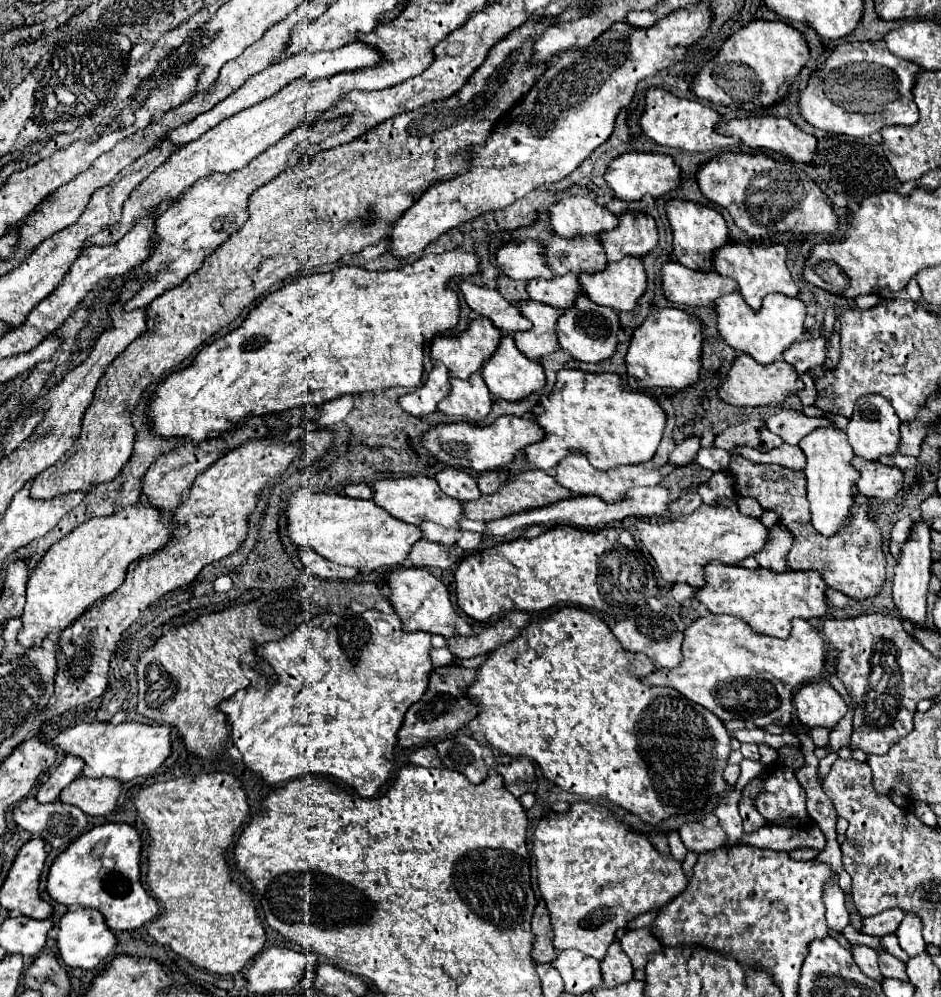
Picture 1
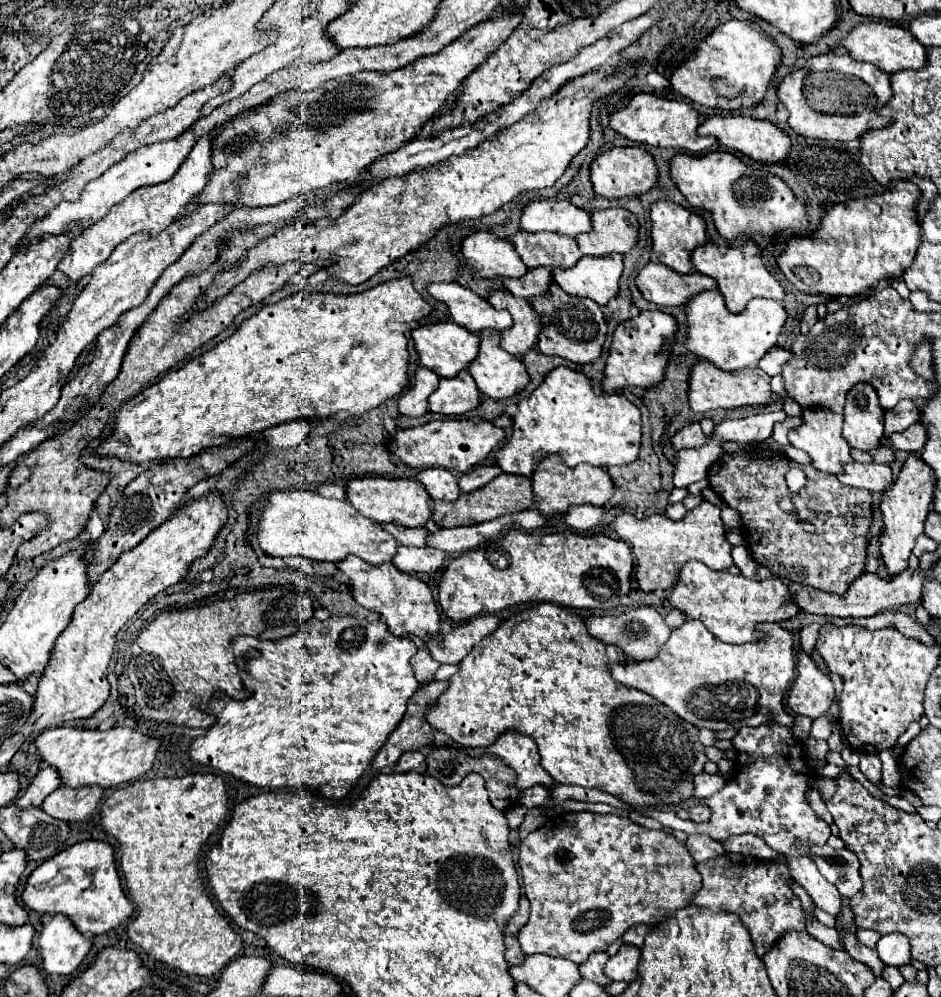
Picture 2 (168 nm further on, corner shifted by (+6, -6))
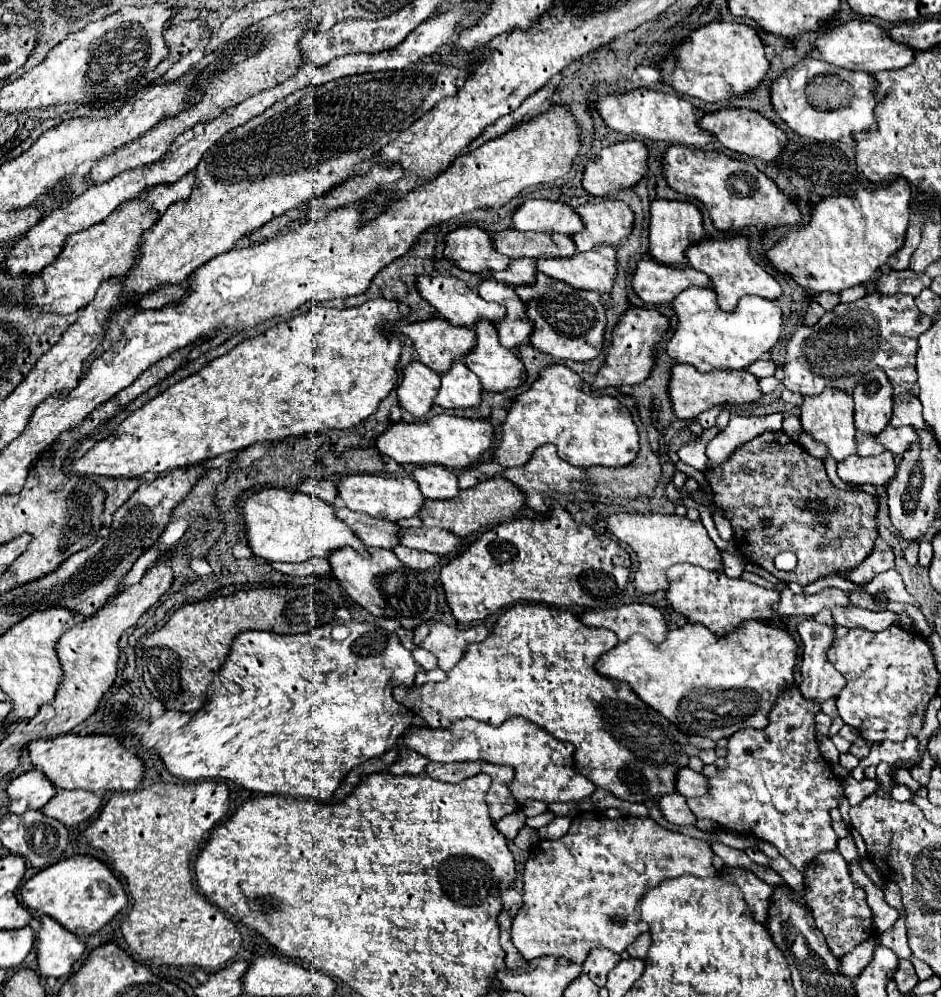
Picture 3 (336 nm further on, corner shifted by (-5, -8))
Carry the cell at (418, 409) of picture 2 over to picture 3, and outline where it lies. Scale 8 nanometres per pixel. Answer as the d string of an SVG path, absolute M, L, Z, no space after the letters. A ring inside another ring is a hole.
M419 361L409 363L403 371L403 381L397 387L401 407L413 417L425 417L433 407L439 385L439 373L431 371Z

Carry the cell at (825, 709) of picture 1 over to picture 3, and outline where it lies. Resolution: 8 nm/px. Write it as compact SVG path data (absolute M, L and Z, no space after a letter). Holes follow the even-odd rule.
M805 619L797 625L797 633L803 641L803 663L801 663L801 685L799 685L799 691L803 693L803 697L807 701L817 701L817 703L823 703L827 701L827 697L835 699L841 689L845 687L845 679L841 677L839 671L833 669L833 665L827 661L827 649L831 647L833 643L833 627L827 627L827 625L821 625L817 623L815 619Z

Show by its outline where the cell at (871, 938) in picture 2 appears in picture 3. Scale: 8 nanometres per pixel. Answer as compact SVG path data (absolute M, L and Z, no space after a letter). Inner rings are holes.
M873 933L871 941L863 941L863 945L857 945L851 953L843 955L841 957L841 971L847 977L855 979L871 963L871 953L875 953L875 949L881 945L879 941L881 941L879 933Z

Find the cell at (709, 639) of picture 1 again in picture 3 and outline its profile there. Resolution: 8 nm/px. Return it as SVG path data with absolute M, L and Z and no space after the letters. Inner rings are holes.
M747 621L735 633L717 639L705 625L685 623L679 629L667 633L665 643L651 643L643 635L635 635L625 643L619 643L609 653L601 655L595 669L605 677L627 681L631 689L655 711L663 713L671 723L689 735L703 735L713 741L731 737L741 727L765 729L769 725L769 711L783 689L793 683L793 667L797 661L797 643L793 637L763 621Z

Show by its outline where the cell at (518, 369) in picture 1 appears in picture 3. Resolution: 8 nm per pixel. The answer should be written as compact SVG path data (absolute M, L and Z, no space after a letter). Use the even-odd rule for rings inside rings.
M477 323L477 347L463 359L463 363L479 377L485 391L509 391L523 383L523 363L517 351L511 351L499 343L499 335L493 323Z

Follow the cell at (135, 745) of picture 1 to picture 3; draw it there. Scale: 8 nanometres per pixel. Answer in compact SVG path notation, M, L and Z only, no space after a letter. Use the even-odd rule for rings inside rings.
M57 735L29 743L29 757L57 789L85 789L93 793L133 791L145 775L143 759L111 735Z

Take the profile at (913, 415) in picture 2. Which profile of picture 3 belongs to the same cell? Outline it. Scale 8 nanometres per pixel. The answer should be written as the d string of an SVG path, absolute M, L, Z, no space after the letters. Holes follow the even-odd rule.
M903 393L895 397L893 405L893 417L891 417L893 427L909 425L915 429L923 429L923 415L921 415L921 401L913 393Z

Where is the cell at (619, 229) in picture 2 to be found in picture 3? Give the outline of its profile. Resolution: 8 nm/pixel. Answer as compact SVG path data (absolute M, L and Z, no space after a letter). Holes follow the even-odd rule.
M623 201L585 203L575 209L585 229L573 235L577 251L589 251L599 245L619 247L633 231L633 211Z

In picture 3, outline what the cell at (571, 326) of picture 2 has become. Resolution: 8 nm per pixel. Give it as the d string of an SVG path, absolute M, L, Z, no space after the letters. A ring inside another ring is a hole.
M543 273L537 275L535 285L515 287L515 293L527 303L527 315L535 321L531 333L531 345L535 345L535 349L573 361L591 361L601 353L607 319L599 293L573 289Z

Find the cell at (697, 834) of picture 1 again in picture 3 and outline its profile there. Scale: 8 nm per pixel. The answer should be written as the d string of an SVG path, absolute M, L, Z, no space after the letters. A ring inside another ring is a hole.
M793 685L781 697L771 709L769 715L769 727L767 729L739 729L729 737L729 753L727 753L727 765L719 769L715 777L709 777L709 793L705 797L687 799L691 811L697 815L697 819L711 819L717 825L721 825L727 831L735 831L747 837L755 837L761 841L771 843L777 847L777 851L801 873L805 873L805 867L815 863L815 857L819 853L827 853L829 849L837 849L837 833L833 831L831 815L829 811L838 808L839 797L843 797L843 781L831 771L831 765L821 757L815 741L815 713L819 711L819 705L813 701L805 701L799 693L799 689Z

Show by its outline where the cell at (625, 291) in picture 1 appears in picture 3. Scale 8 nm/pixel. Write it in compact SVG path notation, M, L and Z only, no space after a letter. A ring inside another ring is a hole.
M603 245L571 259L537 259L537 269L575 289L611 293L617 279L615 249Z

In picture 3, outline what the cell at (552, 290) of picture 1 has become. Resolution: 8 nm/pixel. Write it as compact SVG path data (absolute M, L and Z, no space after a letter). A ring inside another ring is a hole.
M525 257L525 259L515 259L515 261L511 261L511 265L509 265L505 271L493 271L491 275L493 275L499 283L519 287L519 285L533 285L537 273L539 273L539 271L535 269L535 261L529 259L529 257Z

